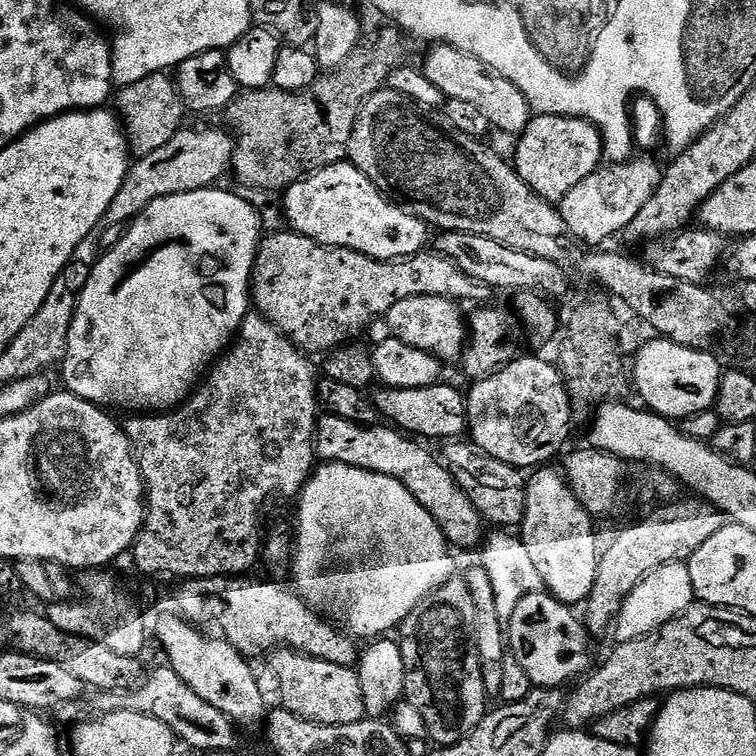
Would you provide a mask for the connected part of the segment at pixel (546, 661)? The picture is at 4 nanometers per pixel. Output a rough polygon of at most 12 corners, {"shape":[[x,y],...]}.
{"shape":[[541,590],[506,626],[537,688],[589,671],[581,617]]}

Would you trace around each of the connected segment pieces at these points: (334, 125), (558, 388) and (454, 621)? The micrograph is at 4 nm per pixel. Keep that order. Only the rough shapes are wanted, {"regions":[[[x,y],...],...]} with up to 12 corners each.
{"regions":[[[405,33],[361,35],[315,91],[244,90],[231,171],[283,193],[348,160],[369,96],[407,69]],[[523,356],[467,389],[467,435],[536,470],[574,417],[559,367]],[[467,579],[400,624],[404,696],[427,739],[486,715]]]}

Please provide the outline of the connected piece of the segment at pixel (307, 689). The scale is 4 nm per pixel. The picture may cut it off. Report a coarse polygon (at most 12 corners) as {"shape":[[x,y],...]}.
{"shape":[[271,653],[283,707],[310,722],[365,719],[356,670]]}

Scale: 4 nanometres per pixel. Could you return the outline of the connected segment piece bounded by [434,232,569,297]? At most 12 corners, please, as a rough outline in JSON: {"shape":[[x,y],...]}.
{"shape":[[440,232],[435,251],[513,294],[568,292],[561,265],[482,234]]}

